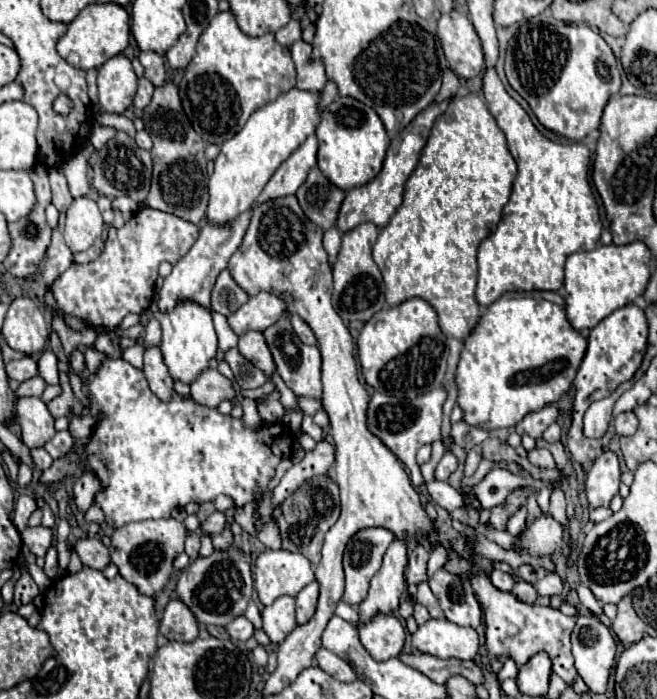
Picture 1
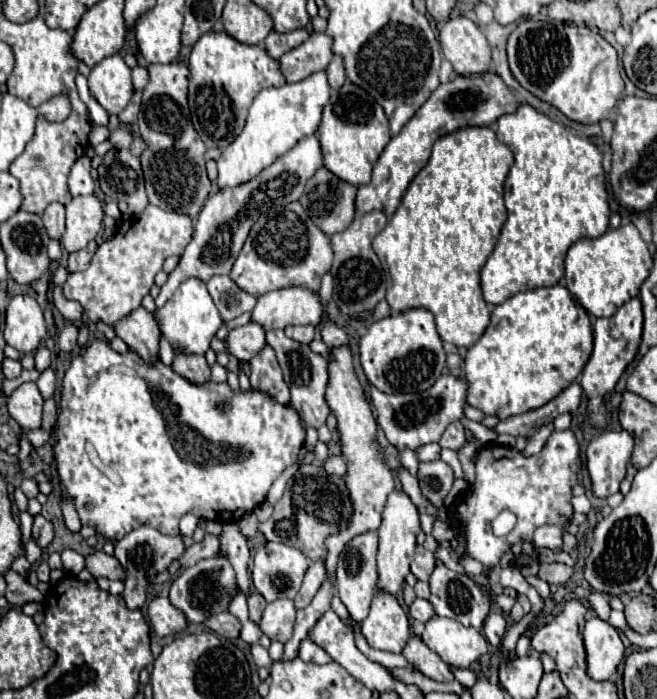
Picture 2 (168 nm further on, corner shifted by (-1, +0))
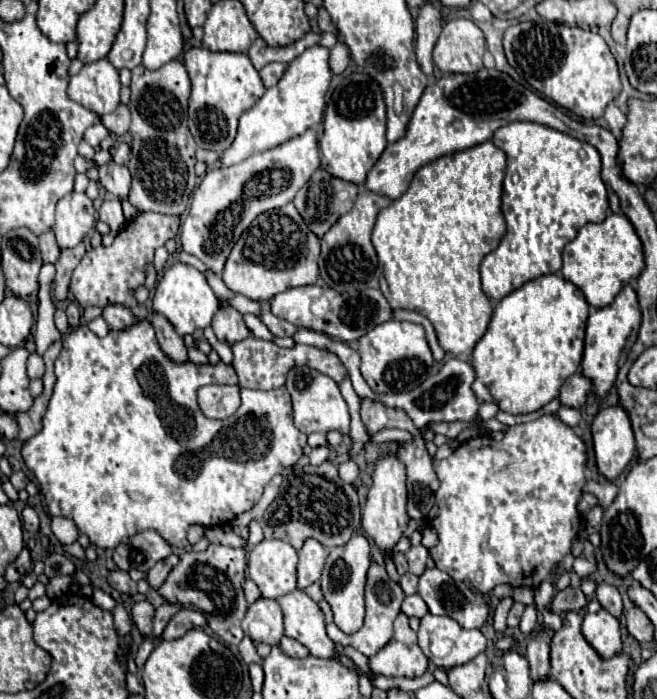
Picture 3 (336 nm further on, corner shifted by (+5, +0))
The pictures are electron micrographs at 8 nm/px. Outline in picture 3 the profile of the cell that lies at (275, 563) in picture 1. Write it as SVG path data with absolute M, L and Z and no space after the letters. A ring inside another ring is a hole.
M281 539L261 541L249 551L249 577L257 583L263 597L277 599L295 591L297 589L297 551Z

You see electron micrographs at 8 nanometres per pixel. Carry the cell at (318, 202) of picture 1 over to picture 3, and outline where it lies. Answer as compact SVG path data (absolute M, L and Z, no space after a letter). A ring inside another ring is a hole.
M317 169L311 175L311 179L297 191L293 203L299 211L299 215L303 217L303 221L307 223L307 227L317 237L323 237L331 229L331 225L337 221L337 217L341 217L341 213L347 213L353 207L353 201L357 199L357 193L359 193L359 187L355 183L341 181L333 175L329 175L325 169Z

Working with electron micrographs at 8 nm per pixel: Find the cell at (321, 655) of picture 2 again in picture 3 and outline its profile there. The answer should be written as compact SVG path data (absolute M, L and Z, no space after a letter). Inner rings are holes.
M281 637L279 647L281 647L281 651L283 651L285 655L289 655L289 657L307 657L307 655L309 655L309 651L307 651L299 641L295 641L295 639L291 639L291 637Z

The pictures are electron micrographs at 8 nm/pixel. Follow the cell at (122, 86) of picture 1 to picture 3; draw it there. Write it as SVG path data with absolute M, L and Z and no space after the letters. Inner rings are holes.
M107 59L87 63L77 75L71 77L67 85L69 99L87 107L99 117L111 113L119 105L119 91L119 73Z

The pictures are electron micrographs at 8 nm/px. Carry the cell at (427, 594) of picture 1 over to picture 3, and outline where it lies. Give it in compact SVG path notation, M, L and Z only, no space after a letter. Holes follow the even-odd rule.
M405 573L405 575L401 575L401 579L399 579L399 585L403 587L403 591L405 591L407 595L417 593L417 583L419 583L419 577L417 577L417 575L411 575L411 573Z

